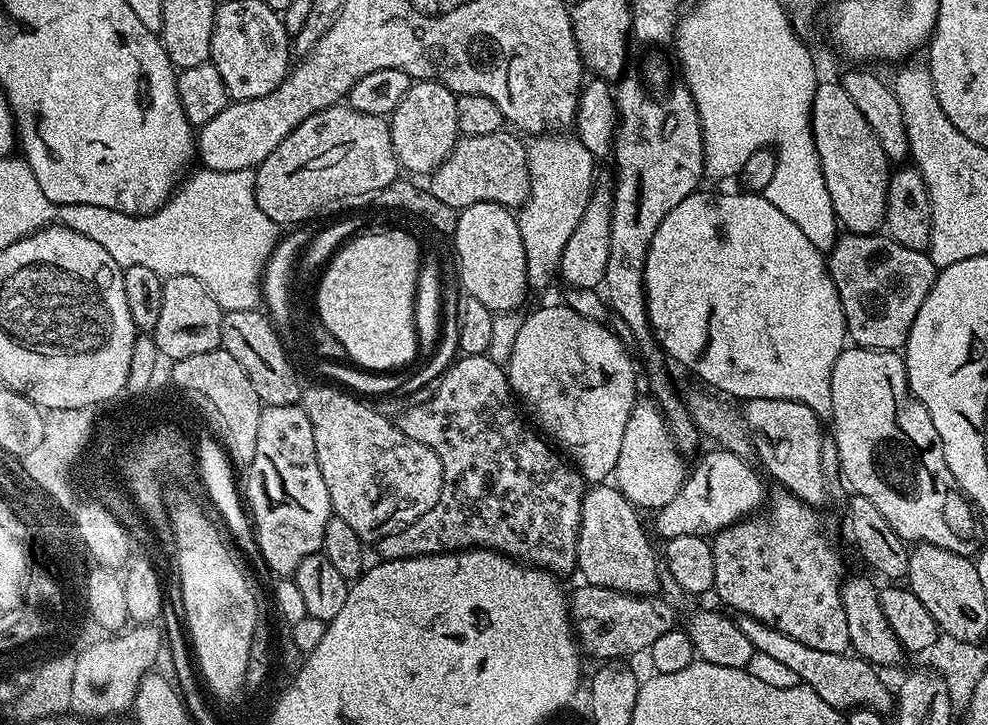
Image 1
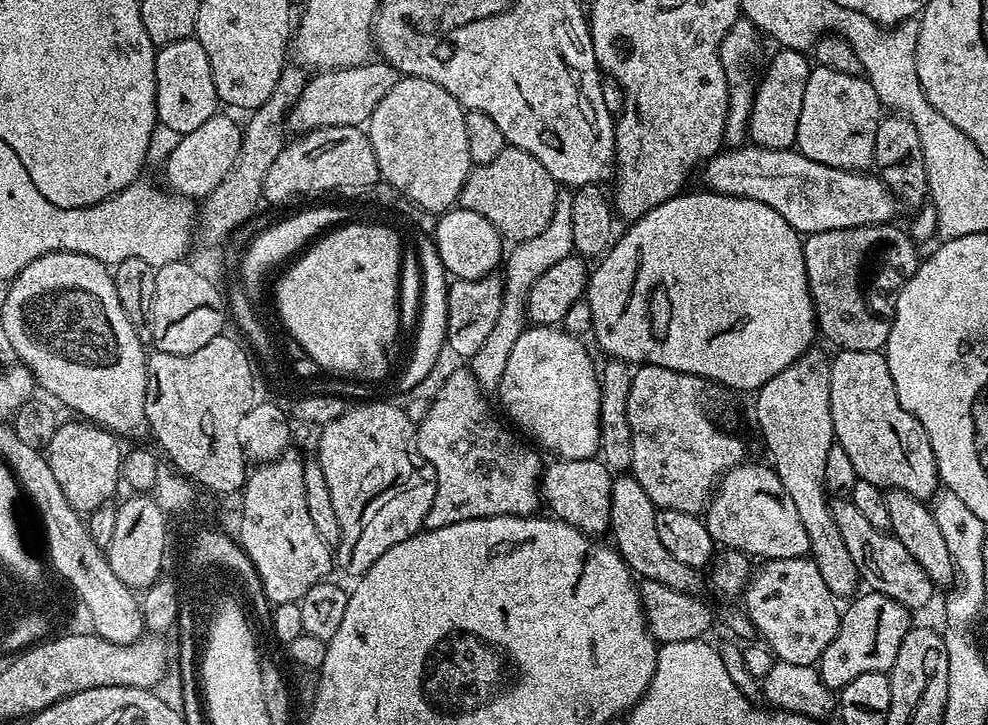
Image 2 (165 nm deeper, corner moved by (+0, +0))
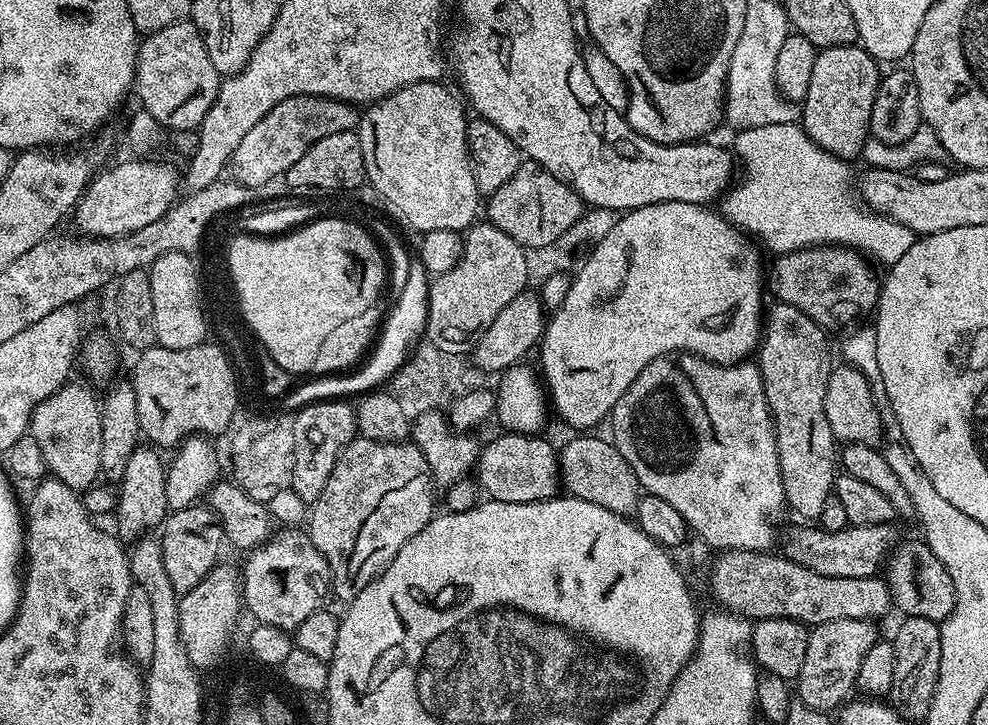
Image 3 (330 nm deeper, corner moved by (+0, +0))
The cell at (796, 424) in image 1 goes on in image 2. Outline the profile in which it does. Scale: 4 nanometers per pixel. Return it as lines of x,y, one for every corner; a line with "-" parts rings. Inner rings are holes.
837,499
831,507
834,522
838,524
838,531
846,542
846,551
850,558
854,558
854,566
858,566
861,581
871,591
886,594
886,598
894,598
894,602
903,608
915,610
926,607
932,600
934,585
926,570
914,562
914,554
910,554
910,550
906,550
906,546
902,546
902,542
898,542
891,531
870,526
851,499

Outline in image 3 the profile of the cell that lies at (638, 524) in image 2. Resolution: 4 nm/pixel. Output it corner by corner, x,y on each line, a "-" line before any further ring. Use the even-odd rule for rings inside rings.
576,434
563,449
559,449
560,478
567,495
577,496
590,502
598,502
598,506
606,506
619,516
631,517
640,502
642,489
630,462
622,458
611,439
596,434

